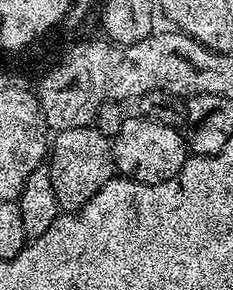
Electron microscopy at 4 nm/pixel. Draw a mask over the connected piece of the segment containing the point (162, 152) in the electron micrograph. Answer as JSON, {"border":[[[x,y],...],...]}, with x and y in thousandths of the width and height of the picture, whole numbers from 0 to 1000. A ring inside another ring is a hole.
{"border":[[[554,397],[524,434],[476,472],[481,528],[502,597],[601,634],[691,634],[751,621],[815,534],[785,466],[773,469],[721,428],[682,428],[670,414],[614,414],[601,400]]]}

